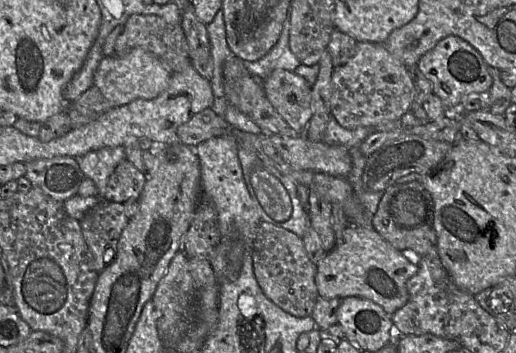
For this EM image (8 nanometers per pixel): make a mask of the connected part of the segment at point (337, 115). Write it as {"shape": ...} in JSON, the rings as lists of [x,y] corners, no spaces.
{"shape":[[[357,42],[355,55],[347,63],[335,67],[333,70],[330,100],[331,115],[346,129],[374,128],[384,122],[398,120],[411,110],[413,99],[414,86],[408,68],[397,57],[389,53],[383,44]]]}

